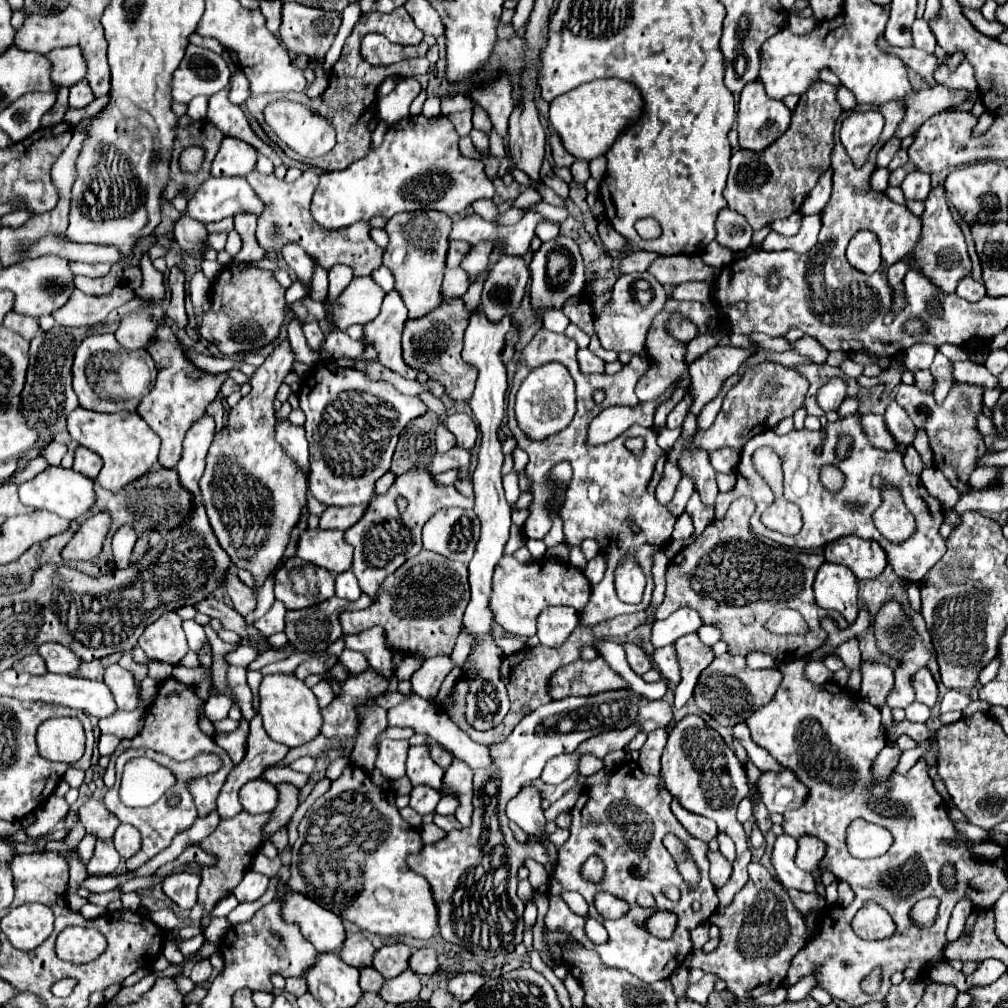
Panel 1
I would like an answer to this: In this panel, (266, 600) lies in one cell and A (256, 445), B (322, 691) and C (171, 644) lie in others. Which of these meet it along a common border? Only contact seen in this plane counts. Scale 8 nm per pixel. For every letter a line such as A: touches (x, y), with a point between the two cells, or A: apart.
A: touches (262, 585)
B: apart
C: apart

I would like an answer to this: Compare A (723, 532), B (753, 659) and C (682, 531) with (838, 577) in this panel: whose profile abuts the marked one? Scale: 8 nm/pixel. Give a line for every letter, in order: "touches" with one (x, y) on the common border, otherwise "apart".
A: touches (813, 590)
B: apart
C: apart

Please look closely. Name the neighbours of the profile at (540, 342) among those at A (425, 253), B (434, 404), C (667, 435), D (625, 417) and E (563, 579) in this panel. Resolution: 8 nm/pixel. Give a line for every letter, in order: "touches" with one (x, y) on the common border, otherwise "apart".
A: apart
B: apart
C: touches (657, 443)
D: touches (621, 431)
E: touches (589, 599)

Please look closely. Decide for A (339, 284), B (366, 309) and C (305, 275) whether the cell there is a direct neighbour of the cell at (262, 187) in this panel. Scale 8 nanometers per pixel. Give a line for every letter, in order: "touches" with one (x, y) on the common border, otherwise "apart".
A: touches (344, 265)
B: touches (362, 276)
C: touches (299, 248)

